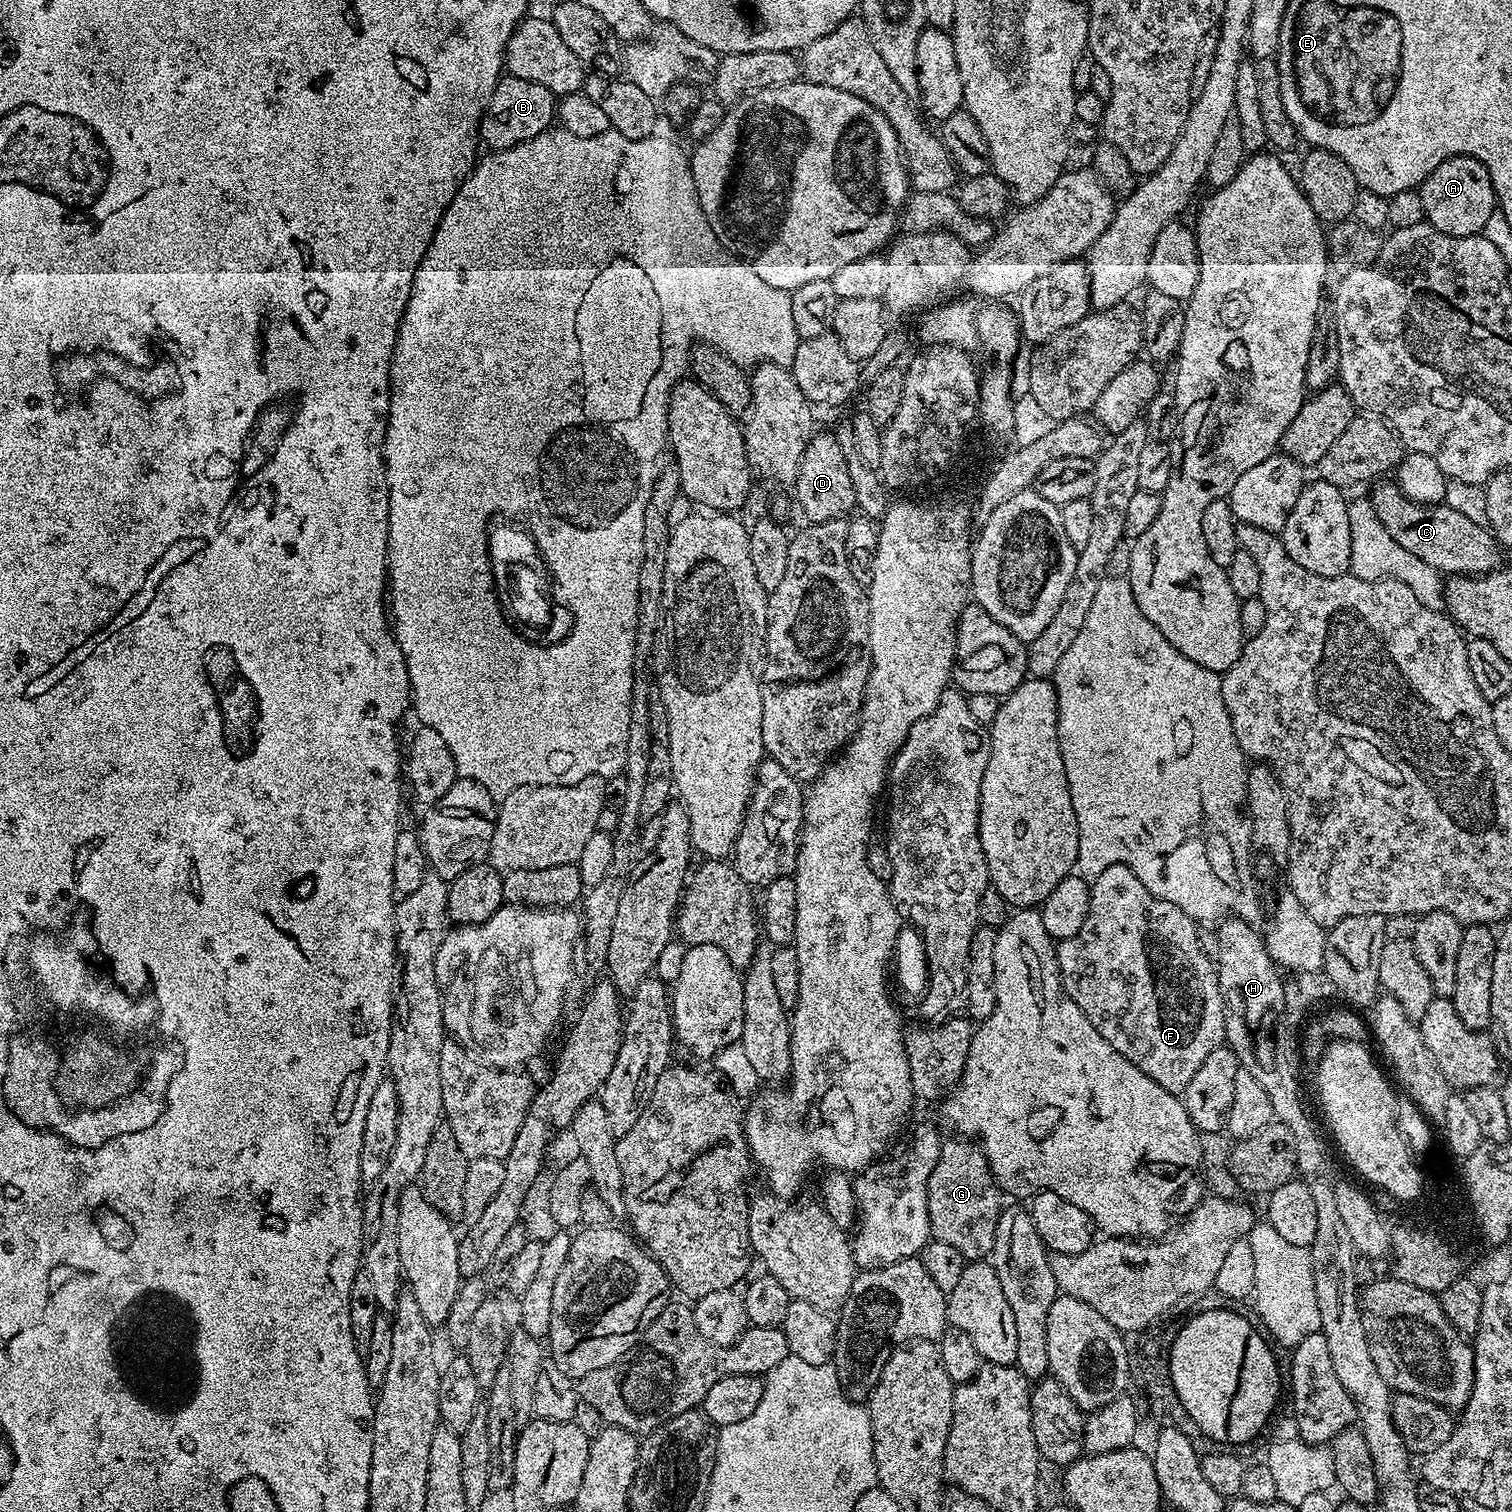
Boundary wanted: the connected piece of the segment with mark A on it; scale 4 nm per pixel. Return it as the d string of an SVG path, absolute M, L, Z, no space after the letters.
M1451 156L1442 161L1437 168L1420 183L1419 194L1422 210L1427 223L1432 224L1442 234L1451 236L1475 236L1483 233L1490 214L1497 211L1496 192L1492 189L1492 179L1482 162L1473 156Z

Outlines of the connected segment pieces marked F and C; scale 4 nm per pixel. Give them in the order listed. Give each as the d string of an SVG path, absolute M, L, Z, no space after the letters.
M1115 864L1106 866L1106 870L1102 870L1102 874L1098 874L1095 880L1091 881L1090 910L1086 914L1086 922L1082 922L1082 930L1078 930L1078 934L1074 934L1074 938L1061 940L1056 944L1060 981L1064 983L1064 992L1074 1002L1078 1002L1078 1010L1082 1010L1082 1014L1086 1014L1086 1018L1090 1018L1090 1022L1094 1022L1094 1030L1098 1030L1098 1034L1102 1034L1102 1038L1106 1038L1106 1042L1110 1042L1110 1046L1114 1046L1114 1050L1118 1050L1118 1054L1122 1054L1122 1058L1126 1058L1131 1064L1138 1066L1138 1070L1142 1070L1142 1074L1146 1074L1146 1078L1154 1078L1154 1082L1158 1082L1158 1086L1162 1086L1162 1090L1170 1090L1177 1094L1183 1094L1186 1086L1190 1086L1190 1078L1194 1078L1198 1066L1202 1066L1202 1062L1206 1062L1210 1050L1221 1047L1225 1043L1224 1003L1220 993L1216 965L1213 957L1208 956L1202 950L1202 946L1198 942L1199 933L1200 928L1197 921L1182 914L1182 910L1178 910L1178 906L1174 906L1174 902L1166 902L1162 898L1150 894L1150 890L1146 890L1146 886L1142 886L1142 878L1138 878L1138 874L1134 874L1134 870L1130 870L1130 866Z
M1388 478L1373 483L1371 488L1374 514L1382 526L1386 526L1390 538L1394 538L1394 542L1410 554L1422 558L1426 566L1448 576L1483 576L1485 572L1494 572L1501 567L1502 546L1485 525L1470 522L1470 518L1458 514L1458 510L1450 510L1450 506L1443 502L1420 504L1417 500L1411 500L1401 492L1399 484Z

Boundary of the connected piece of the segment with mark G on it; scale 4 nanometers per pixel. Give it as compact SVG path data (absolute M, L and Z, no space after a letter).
M968 1138L945 1139L928 1183L928 1217L931 1239L958 1249L965 1261L988 1260L992 1255L1002 1193L996 1185L984 1149Z

